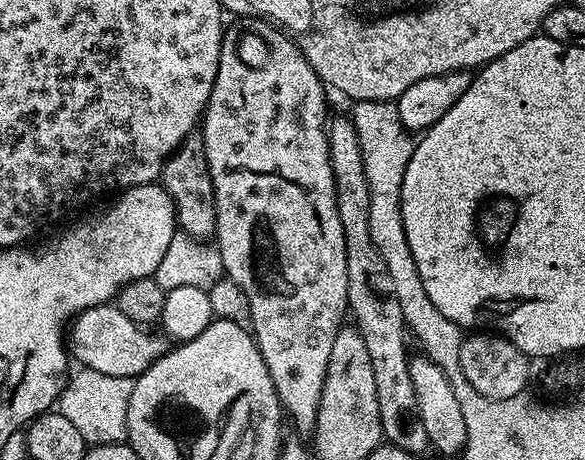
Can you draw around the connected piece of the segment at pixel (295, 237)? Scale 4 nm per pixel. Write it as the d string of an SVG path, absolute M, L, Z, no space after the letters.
M265 20L242 25L246 26L227 25L225 27L222 35L222 55L218 61L216 80L206 105L206 113L200 123L202 147L206 153L208 172L214 185L214 203L216 204L214 234L216 235L216 245L220 252L225 277L235 282L246 297L248 317L250 316L251 322L249 322L249 325L252 327L254 341L258 343L258 350L262 353L264 364L272 376L272 384L278 393L278 401L282 404L285 417L289 421L290 418L294 421L294 426L300 433L310 436L313 435L314 425L318 420L318 405L322 399L328 360L332 356L332 340L344 325L342 317L347 317L348 314L346 305L346 297L348 296L346 241L344 240L344 228L340 228L340 216L336 208L334 173L330 163L330 145L326 135L328 129L326 94L328 95L328 90L327 87L322 85L312 68L312 64L308 64L308 60L300 52L300 48L291 35Z

